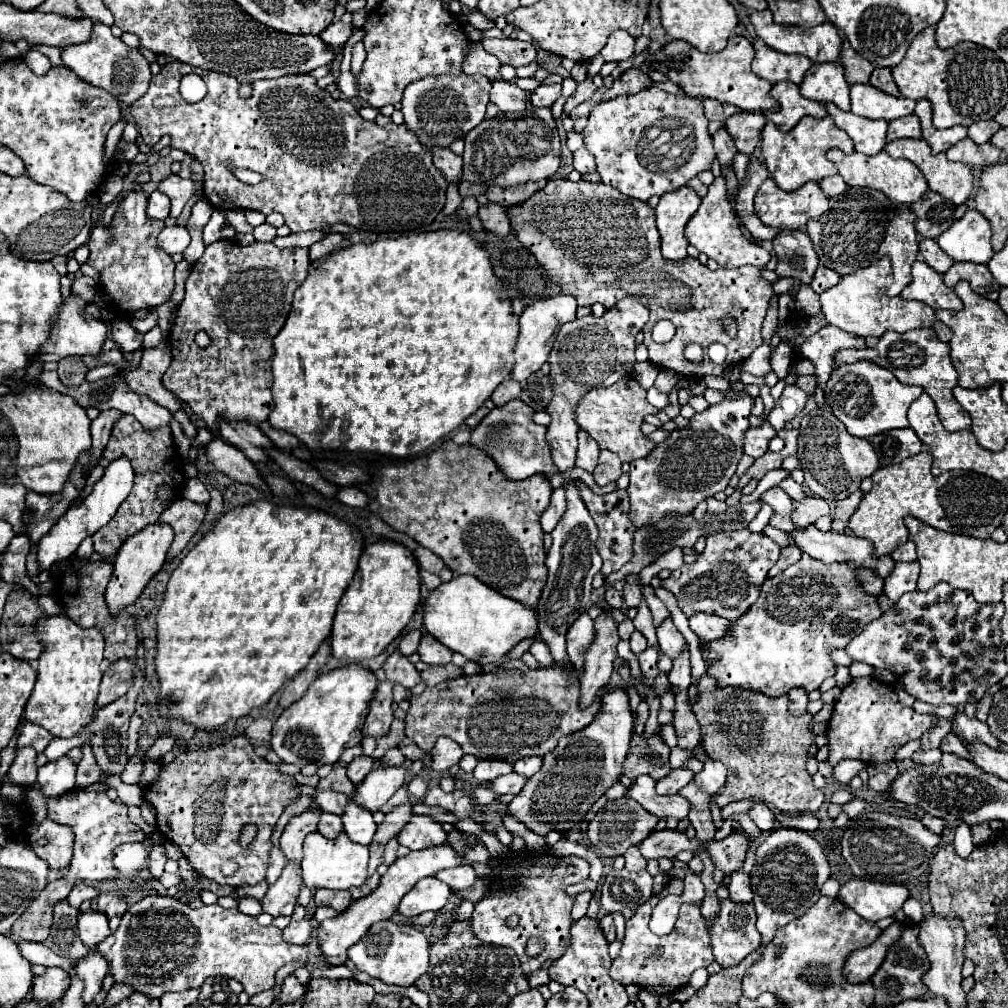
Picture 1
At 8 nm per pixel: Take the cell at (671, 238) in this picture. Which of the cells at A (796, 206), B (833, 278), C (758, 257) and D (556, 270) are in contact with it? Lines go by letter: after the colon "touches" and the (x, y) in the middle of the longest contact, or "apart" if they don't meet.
A: apart
B: apart
C: touches (689, 220)
D: touches (660, 242)

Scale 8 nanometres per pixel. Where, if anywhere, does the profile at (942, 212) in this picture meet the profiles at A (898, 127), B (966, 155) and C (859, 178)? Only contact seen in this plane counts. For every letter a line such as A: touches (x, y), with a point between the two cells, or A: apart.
A: apart
B: apart
C: touches (919, 198)

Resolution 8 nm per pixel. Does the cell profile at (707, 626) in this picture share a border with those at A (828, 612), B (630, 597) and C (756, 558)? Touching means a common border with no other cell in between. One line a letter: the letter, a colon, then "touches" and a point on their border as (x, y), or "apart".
A: touches (723, 636)
B: apart
C: touches (712, 613)

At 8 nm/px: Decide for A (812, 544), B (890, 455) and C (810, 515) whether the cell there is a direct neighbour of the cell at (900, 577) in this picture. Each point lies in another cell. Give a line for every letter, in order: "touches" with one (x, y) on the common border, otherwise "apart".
A: touches (892, 571)
B: apart
C: apart

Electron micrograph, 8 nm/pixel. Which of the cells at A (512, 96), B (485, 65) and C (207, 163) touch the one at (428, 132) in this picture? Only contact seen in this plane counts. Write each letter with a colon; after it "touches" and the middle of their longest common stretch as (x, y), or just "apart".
A: touches (489, 90)
B: touches (477, 74)
C: touches (417, 137)

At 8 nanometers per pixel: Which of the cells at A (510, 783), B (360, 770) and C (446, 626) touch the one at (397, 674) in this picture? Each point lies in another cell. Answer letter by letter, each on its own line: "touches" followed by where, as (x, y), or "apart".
A: apart
B: apart
C: apart

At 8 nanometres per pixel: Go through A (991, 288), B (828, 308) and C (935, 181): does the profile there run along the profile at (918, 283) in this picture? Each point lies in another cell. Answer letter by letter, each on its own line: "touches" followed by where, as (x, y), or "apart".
A: touches (945, 284)
B: touches (917, 301)
C: apart

